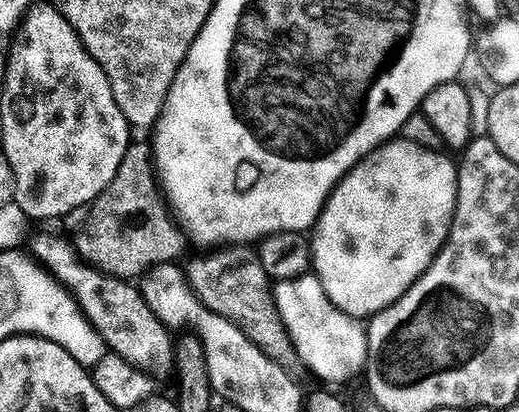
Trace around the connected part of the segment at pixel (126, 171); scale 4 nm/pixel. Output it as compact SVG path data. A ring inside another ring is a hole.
M139 140L132 141L129 152L125 152L125 160L121 160L121 168L113 184L109 184L106 192L93 203L91 212L91 223L80 232L79 239L74 239L73 245L84 262L94 266L101 273L108 274L110 278L135 280L131 278L139 278L143 273L144 277L156 266L174 263L175 257L183 250L185 235L165 201L153 161L153 150L148 143L146 146Z

